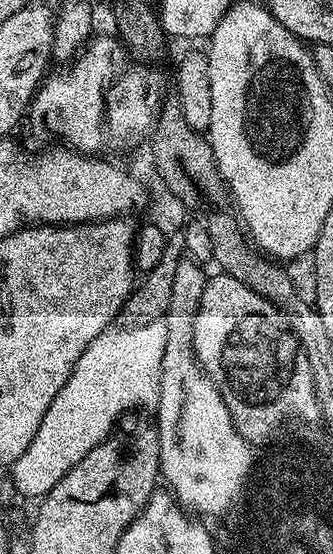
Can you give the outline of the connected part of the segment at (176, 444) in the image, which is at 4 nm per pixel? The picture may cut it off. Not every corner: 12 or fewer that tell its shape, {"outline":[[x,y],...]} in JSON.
{"outline":[[175,267],[155,420],[182,509],[234,508],[254,472],[195,355],[207,280]]}

